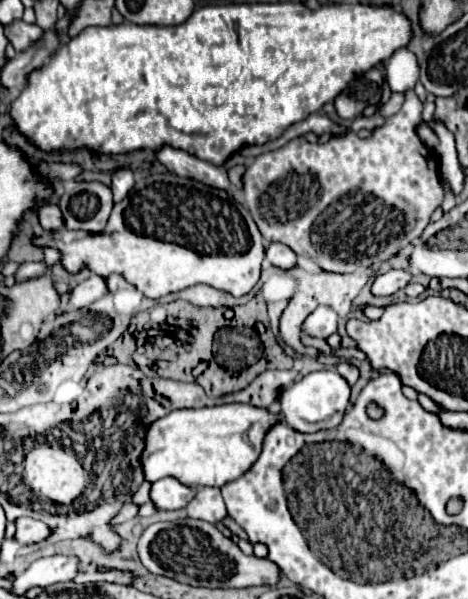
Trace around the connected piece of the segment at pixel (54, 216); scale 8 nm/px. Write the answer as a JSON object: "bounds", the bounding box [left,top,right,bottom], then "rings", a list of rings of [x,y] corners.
{"bounds":[37,203,63,231],"rings":[[[43,203],[37,207],[37,215],[39,215],[39,223],[45,231],[59,231],[63,227],[63,219],[61,219],[61,211],[57,205],[53,203]]]}

